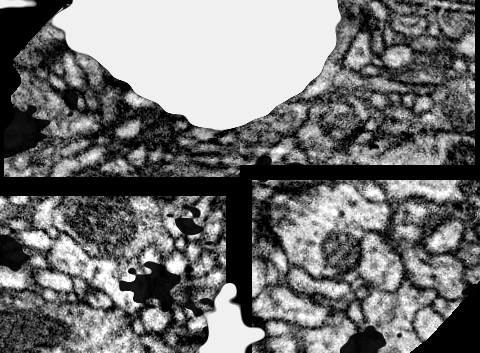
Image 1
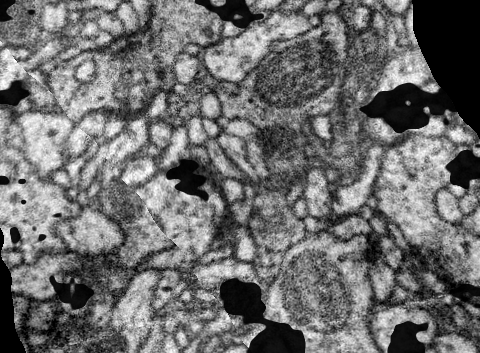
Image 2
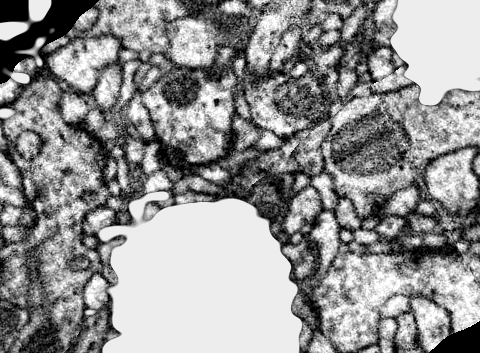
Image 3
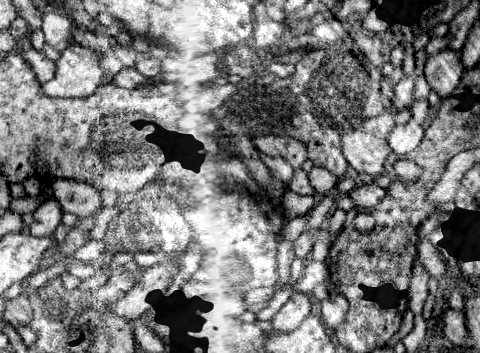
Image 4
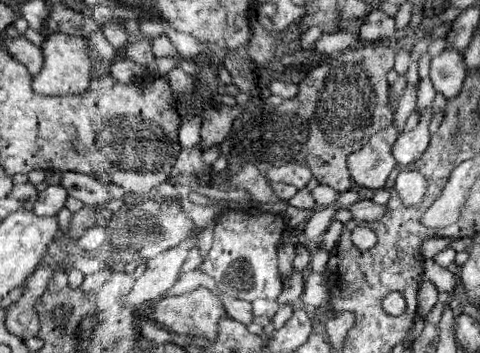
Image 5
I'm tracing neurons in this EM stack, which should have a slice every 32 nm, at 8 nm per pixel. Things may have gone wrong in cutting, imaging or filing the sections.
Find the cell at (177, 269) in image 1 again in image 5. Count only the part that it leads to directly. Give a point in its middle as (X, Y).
(325, 196)

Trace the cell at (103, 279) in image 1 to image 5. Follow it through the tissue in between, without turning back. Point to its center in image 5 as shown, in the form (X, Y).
(370, 165)

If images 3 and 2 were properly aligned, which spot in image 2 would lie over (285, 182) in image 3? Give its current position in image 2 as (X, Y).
(287, 200)

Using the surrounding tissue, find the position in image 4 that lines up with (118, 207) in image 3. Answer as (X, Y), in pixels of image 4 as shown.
(345, 198)

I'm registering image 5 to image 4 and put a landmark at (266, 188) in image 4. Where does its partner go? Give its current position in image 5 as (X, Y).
(269, 204)

